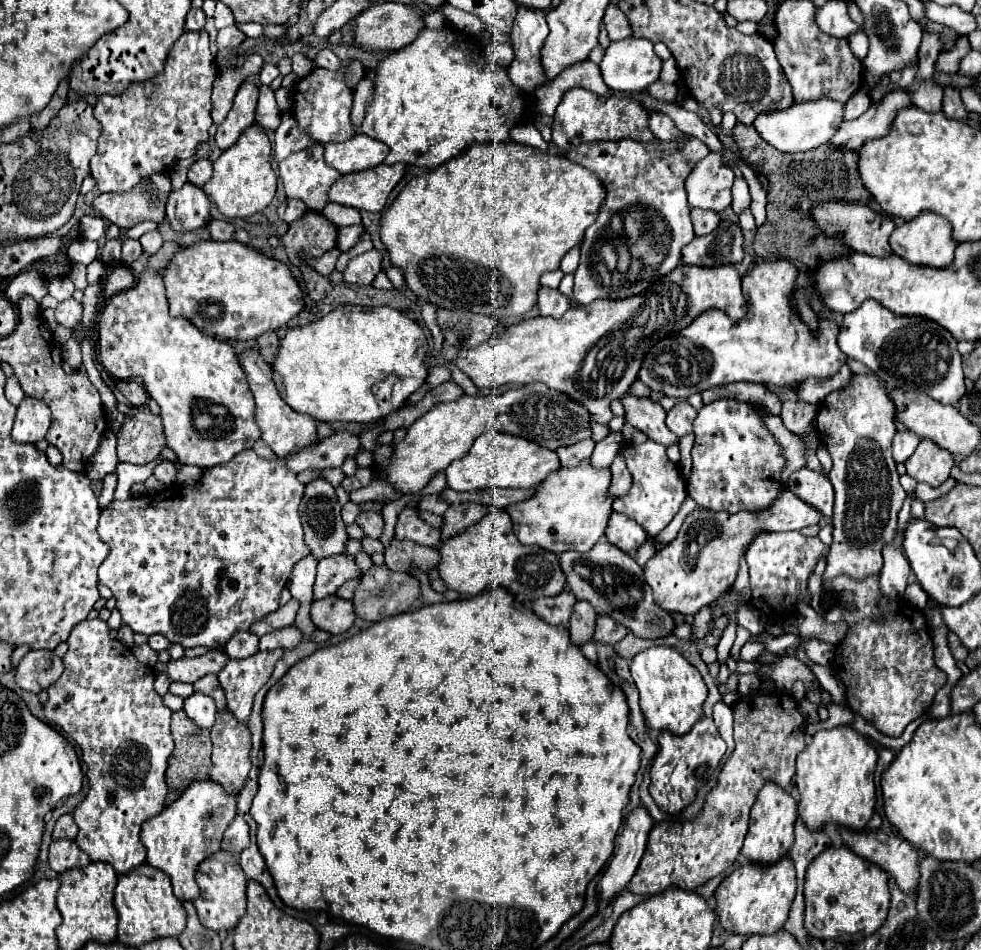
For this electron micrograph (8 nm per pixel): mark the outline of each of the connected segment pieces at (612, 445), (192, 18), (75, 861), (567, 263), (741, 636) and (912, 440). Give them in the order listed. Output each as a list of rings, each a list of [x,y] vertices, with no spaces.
[[[611,432],[605,440],[597,442],[597,446],[595,446],[589,462],[593,466],[597,466],[597,468],[609,468],[611,462],[613,462],[613,458],[617,456],[617,450],[623,446],[623,442],[625,442],[625,438],[623,438],[621,432],[617,432],[617,434]]]
[[[189,10],[187,18],[185,18],[185,30],[203,30],[205,26],[205,14],[203,10]]]
[[[53,840],[49,846],[49,864],[57,874],[75,866],[87,866],[91,858],[75,844],[75,840]]]
[[[575,246],[573,250],[569,250],[565,254],[565,258],[561,260],[561,270],[563,274],[573,274],[577,270],[577,262],[579,262],[579,246]]]
[[[738,626],[736,639],[730,651],[731,656],[738,662],[740,659],[740,650],[749,640],[751,634],[743,627]]]
[[[899,430],[893,436],[893,458],[895,462],[905,462],[917,448],[921,438],[917,434],[911,434],[911,430]]]

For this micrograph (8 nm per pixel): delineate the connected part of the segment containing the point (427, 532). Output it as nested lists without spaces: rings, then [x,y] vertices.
[[[405,508],[399,514],[397,526],[395,526],[395,538],[415,540],[423,546],[437,546],[439,544],[439,530],[425,524],[417,516],[417,508]]]

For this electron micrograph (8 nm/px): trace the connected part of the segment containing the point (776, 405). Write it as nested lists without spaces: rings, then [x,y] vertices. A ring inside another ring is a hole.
[[[735,382],[731,386],[719,386],[715,390],[705,390],[705,392],[701,392],[701,396],[703,396],[703,404],[713,402],[713,400],[723,398],[723,396],[731,396],[731,398],[739,398],[741,402],[749,402],[753,406],[759,406],[767,414],[779,416],[779,412],[781,412],[779,396],[761,384]]]

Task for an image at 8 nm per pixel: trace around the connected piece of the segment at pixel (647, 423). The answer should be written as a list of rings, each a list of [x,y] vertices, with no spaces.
[[[625,394],[623,406],[625,406],[625,420],[631,422],[637,430],[645,432],[649,440],[663,444],[665,448],[679,442],[679,438],[665,424],[667,412],[655,400]]]

